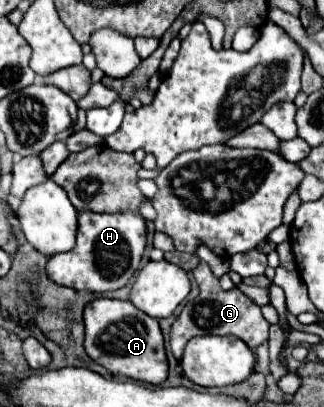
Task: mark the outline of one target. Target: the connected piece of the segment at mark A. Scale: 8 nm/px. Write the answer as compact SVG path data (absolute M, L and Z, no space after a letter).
M95 299L85 307L85 349L93 361L111 373L159 385L167 379L167 355L157 319L131 305L131 301Z

